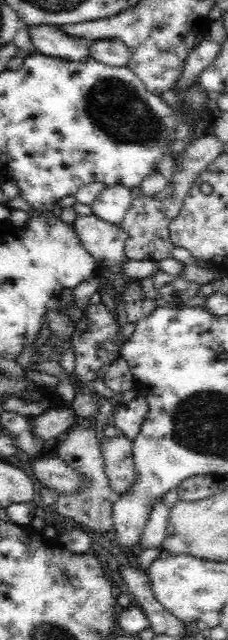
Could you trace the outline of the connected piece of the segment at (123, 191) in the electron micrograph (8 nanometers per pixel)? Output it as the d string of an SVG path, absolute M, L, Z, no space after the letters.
M109 185L91 204L92 214L111 224L120 225L132 201L130 188L123 185Z

